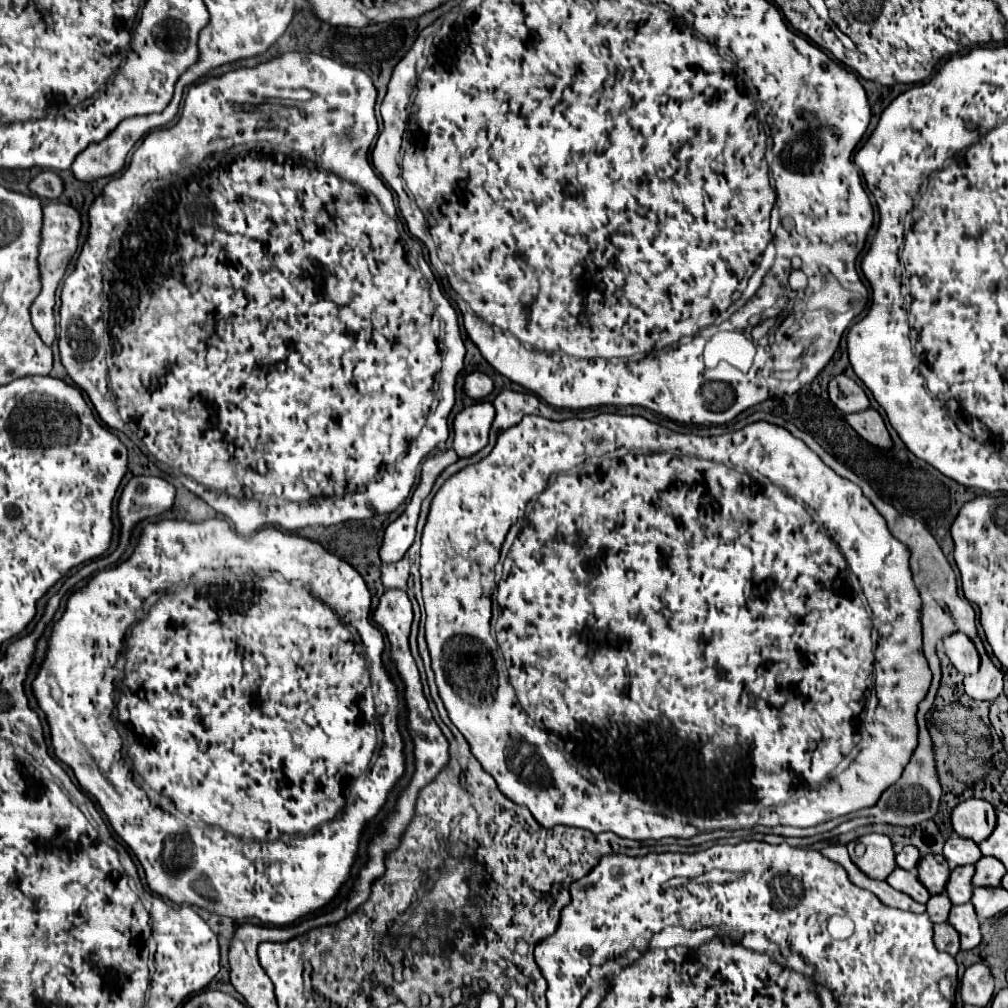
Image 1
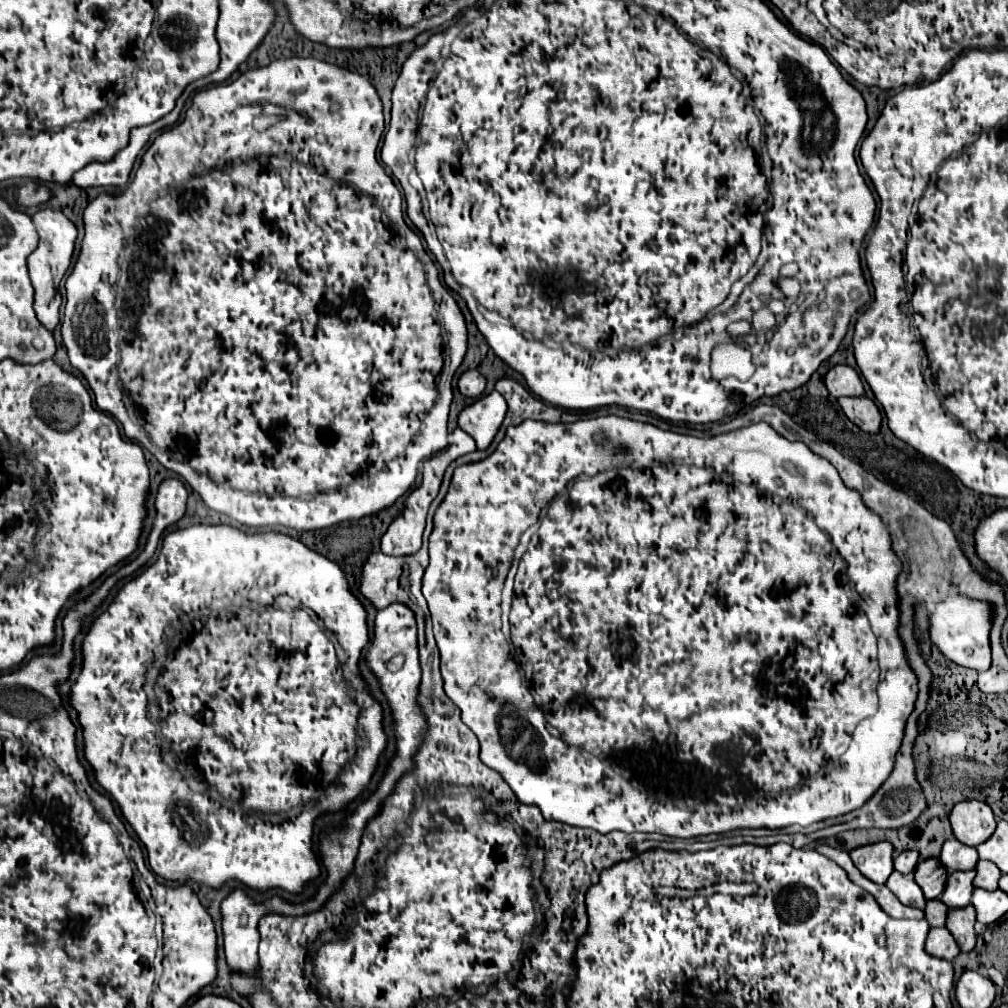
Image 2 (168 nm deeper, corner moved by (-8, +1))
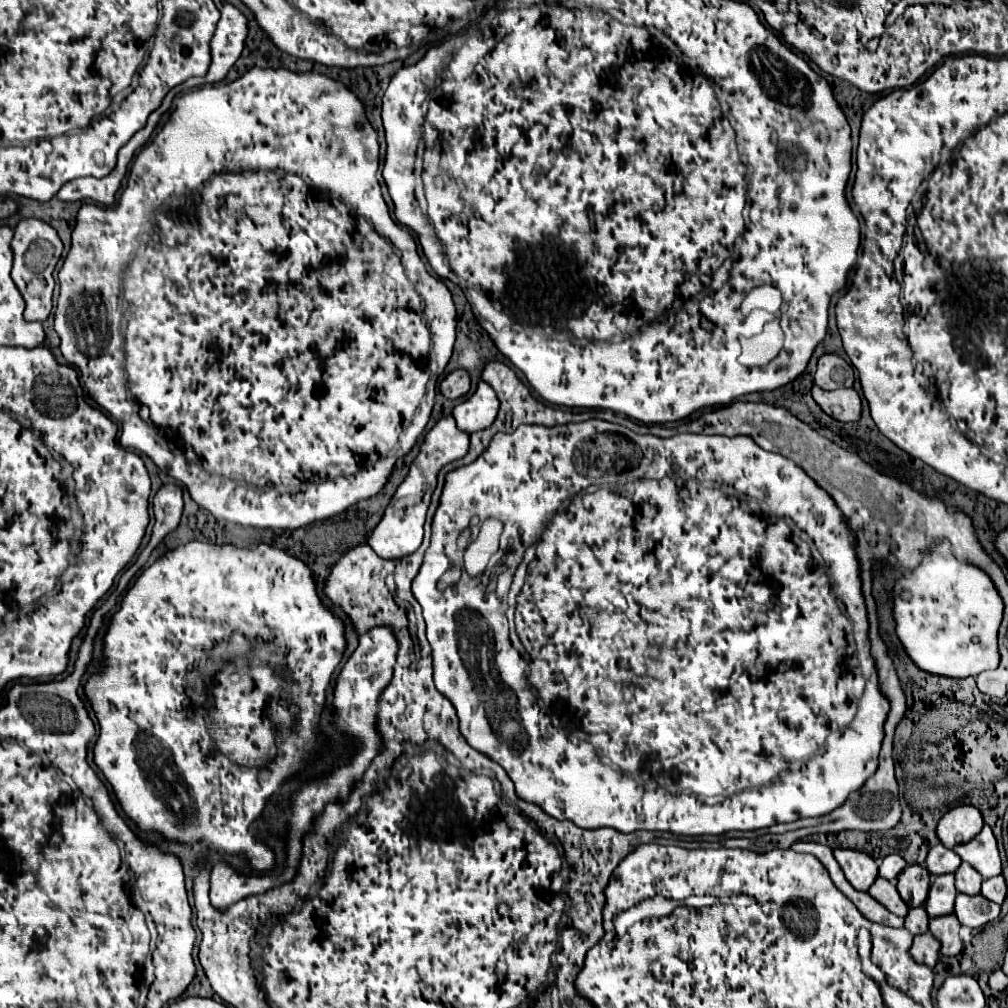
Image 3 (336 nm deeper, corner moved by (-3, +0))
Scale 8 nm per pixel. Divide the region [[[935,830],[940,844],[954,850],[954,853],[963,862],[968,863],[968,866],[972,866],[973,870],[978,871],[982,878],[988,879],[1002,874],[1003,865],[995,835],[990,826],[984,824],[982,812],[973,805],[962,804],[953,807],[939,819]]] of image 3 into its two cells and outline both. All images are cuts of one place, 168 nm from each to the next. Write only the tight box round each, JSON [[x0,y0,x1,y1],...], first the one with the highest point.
[[935,805,984,849],[954,824,1002,878]]

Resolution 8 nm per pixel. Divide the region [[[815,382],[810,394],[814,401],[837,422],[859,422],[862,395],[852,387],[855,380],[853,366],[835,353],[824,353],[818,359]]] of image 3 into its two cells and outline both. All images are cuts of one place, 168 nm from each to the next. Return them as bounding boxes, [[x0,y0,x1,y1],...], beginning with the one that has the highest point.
[[814,353,855,390],[810,384,862,422]]

